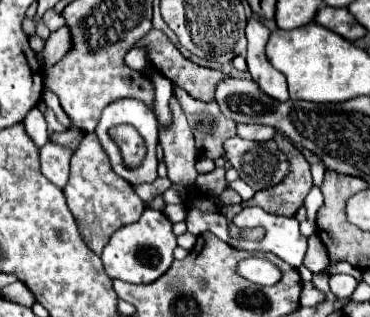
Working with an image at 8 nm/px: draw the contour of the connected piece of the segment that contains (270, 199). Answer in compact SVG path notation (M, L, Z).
M281 133L275 137L277 147L287 155L289 161L289 173L285 179L269 189L257 191L253 199L249 199L243 205L257 205L267 213L283 215L283 217L295 217L297 209L303 205L313 181L311 181L311 171L309 163L305 157L293 147L293 143L283 137Z

